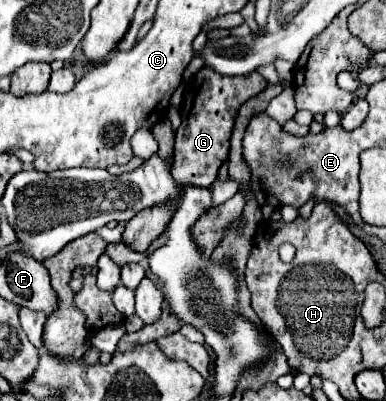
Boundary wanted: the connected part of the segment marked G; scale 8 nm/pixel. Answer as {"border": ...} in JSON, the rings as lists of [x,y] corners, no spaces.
{"border":[[[204,66],[188,84],[184,92],[184,102],[180,106],[182,124],[176,134],[174,164],[172,174],[178,186],[202,186],[210,188],[218,176],[220,164],[228,160],[230,134],[240,106],[263,91],[267,81],[256,72],[248,76],[222,76],[208,66]]]}

